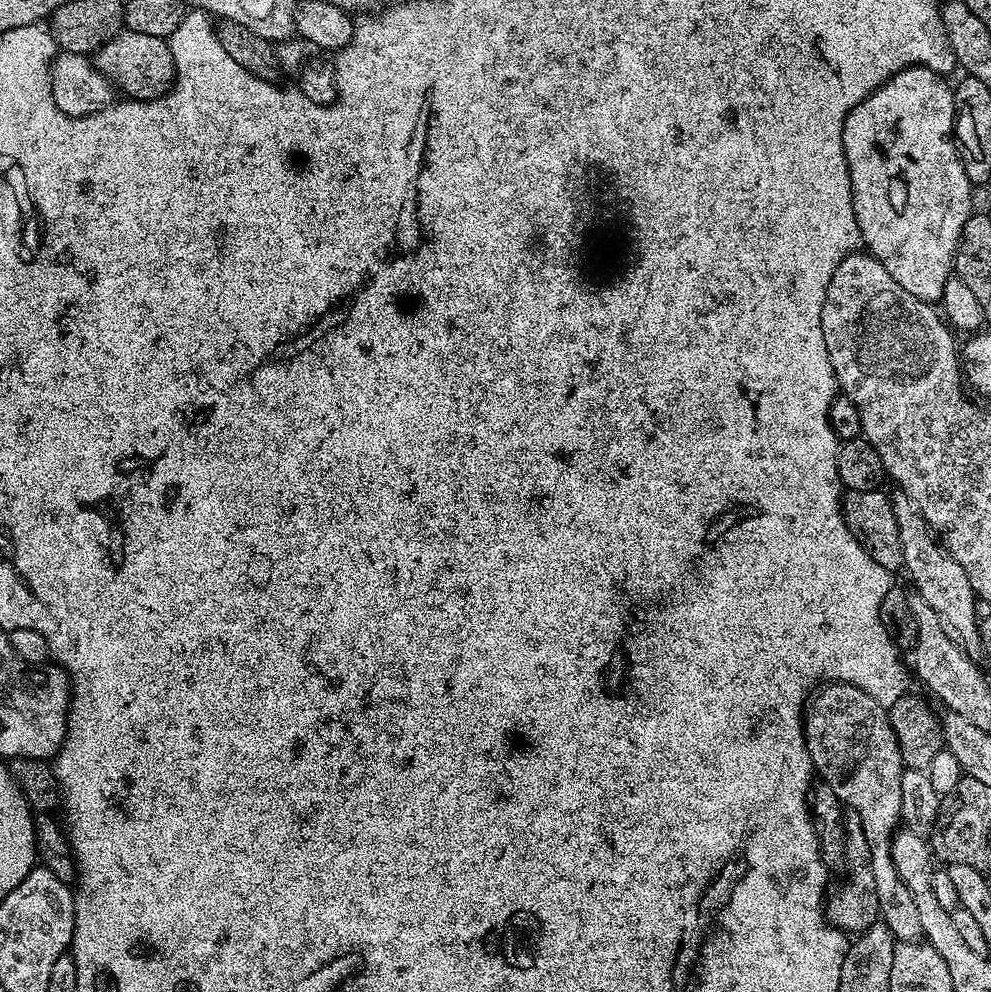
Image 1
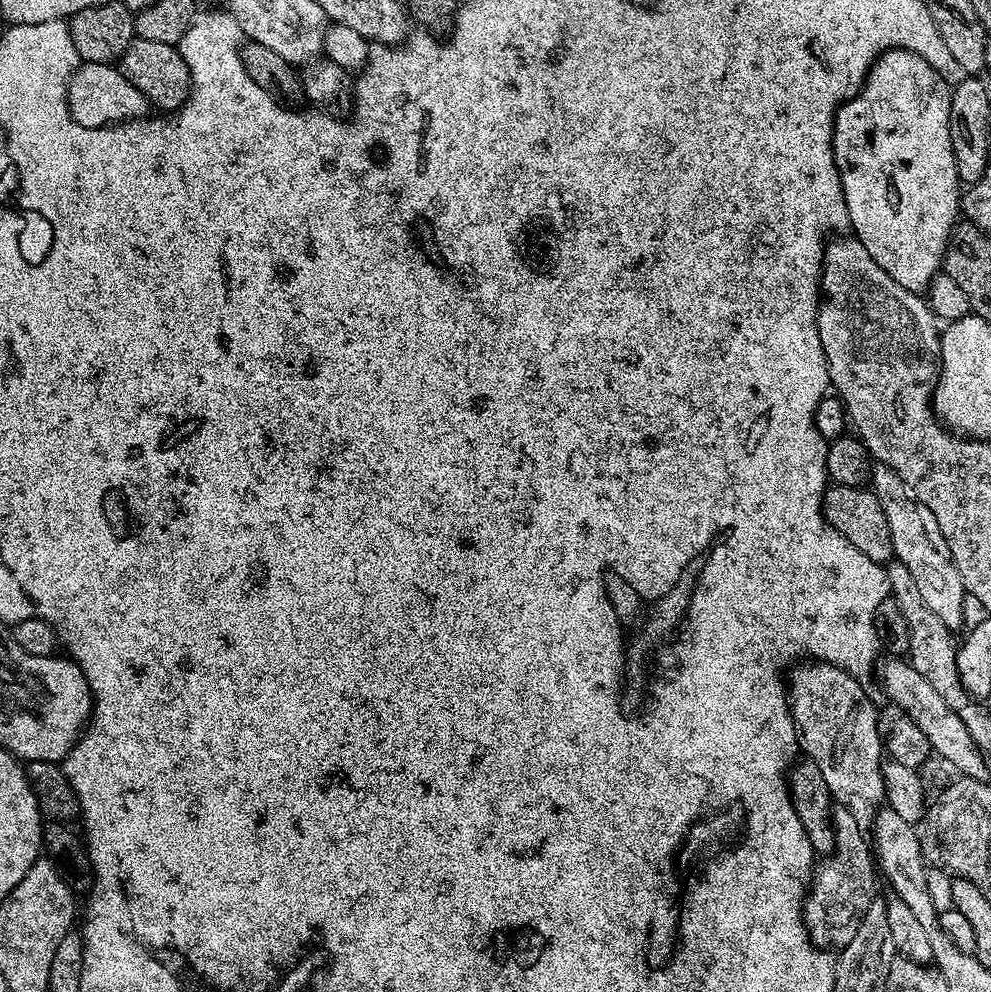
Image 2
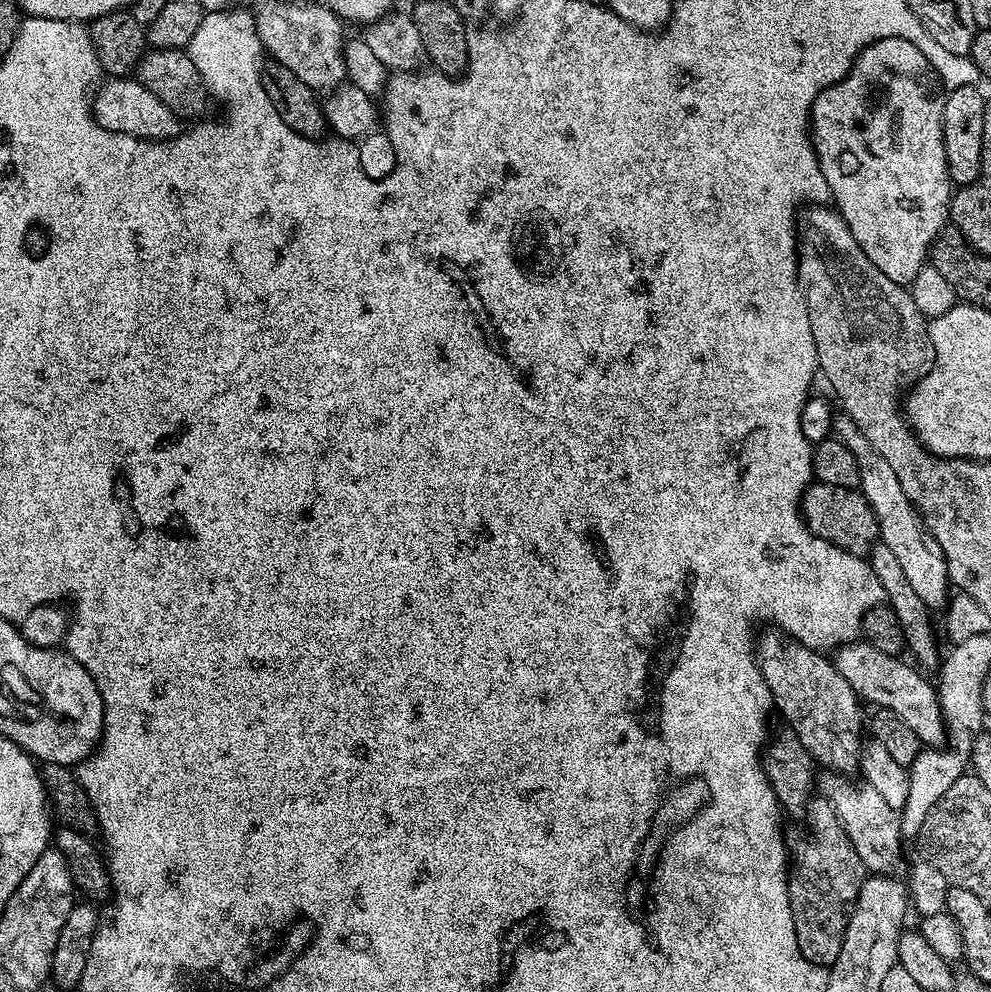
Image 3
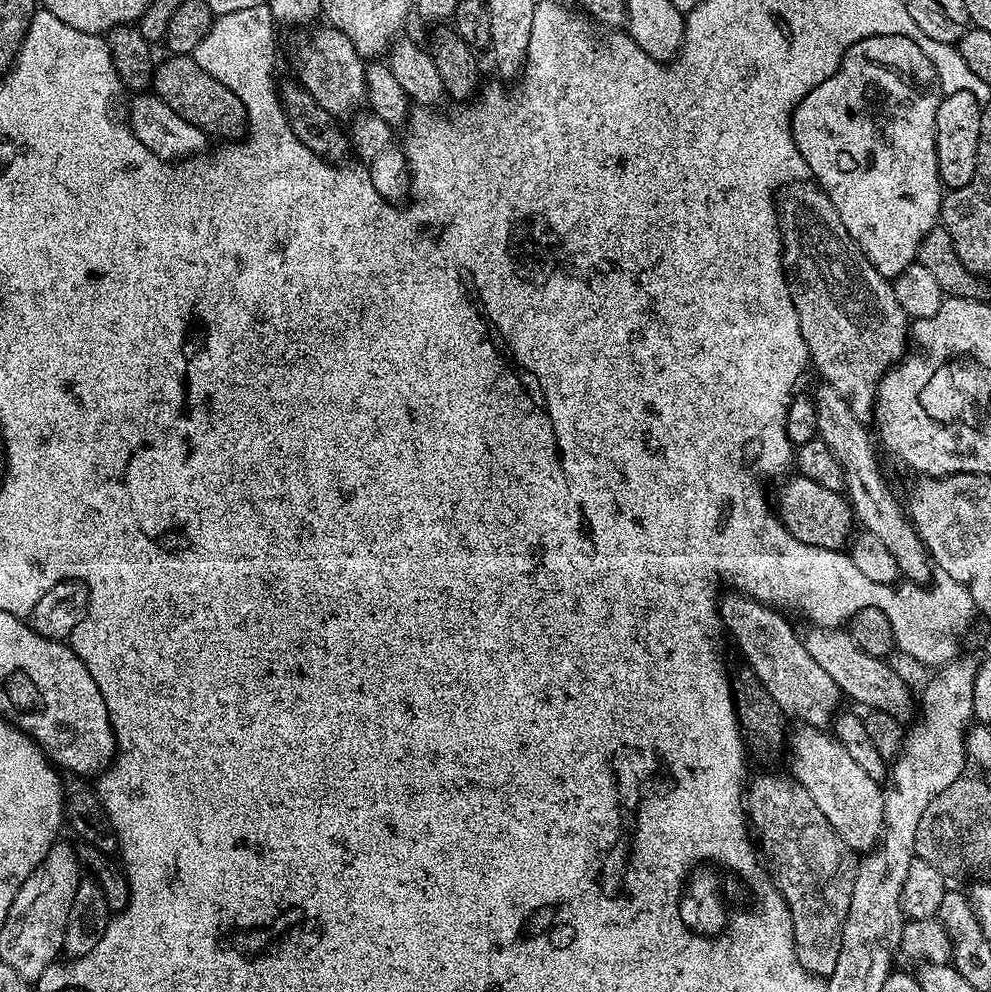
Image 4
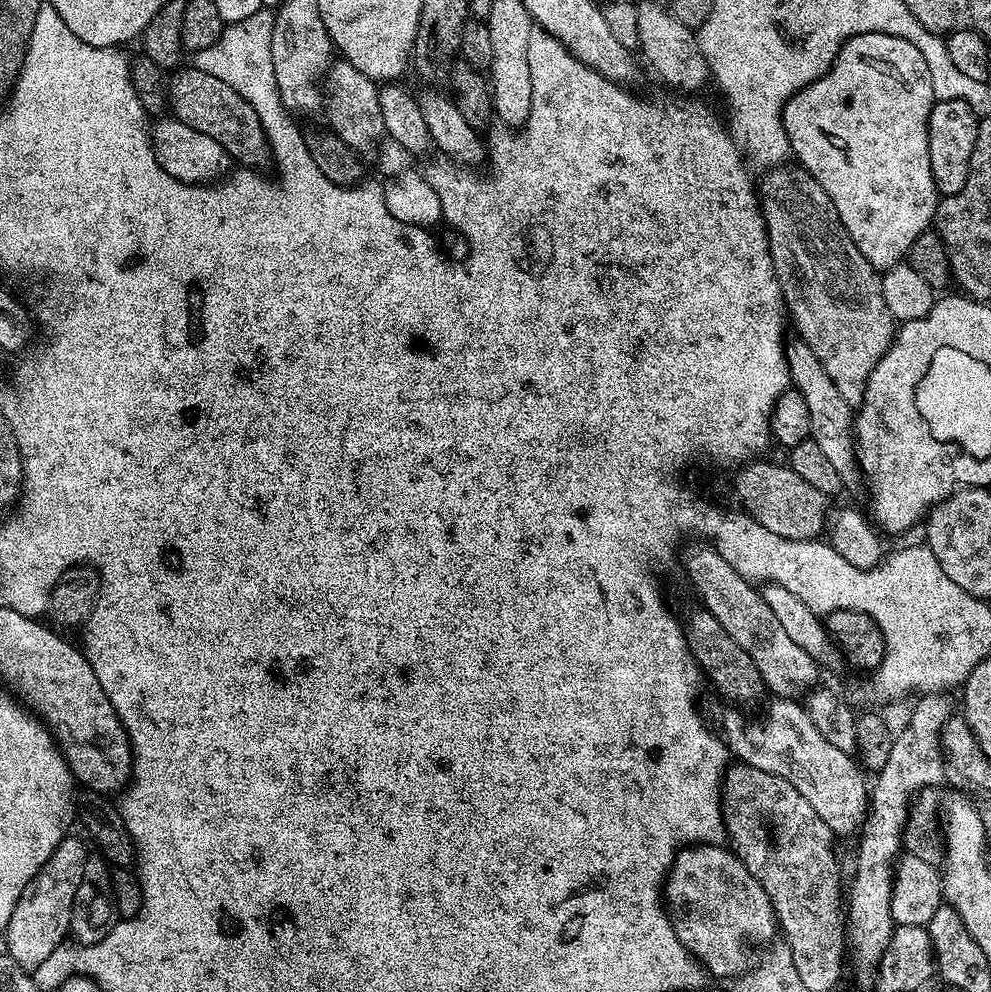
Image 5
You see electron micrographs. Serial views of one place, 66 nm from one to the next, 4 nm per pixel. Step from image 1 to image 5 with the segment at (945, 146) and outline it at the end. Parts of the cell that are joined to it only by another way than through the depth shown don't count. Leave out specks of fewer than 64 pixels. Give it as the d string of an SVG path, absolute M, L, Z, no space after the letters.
M871 32L870 34L858 34L847 40L842 50L838 50L830 70L822 74L822 78L798 90L798 94L791 96L784 107L784 129L788 135L788 147L794 160L796 156L795 163L807 170L816 179L818 186L822 186L822 190L826 190L830 202L834 202L834 210L838 210L838 218L842 226L846 226L846 234L854 238L854 246L862 250L862 258L866 258L866 262L870 262L870 266L877 270L887 270L901 263L907 257L910 246L914 246L914 238L918 238L918 234L927 232L933 227L938 193L934 186L934 174L930 174L928 119L932 105L936 101L934 86L930 82L930 70L926 66L926 58L918 54L918 46L906 42L906 38Z

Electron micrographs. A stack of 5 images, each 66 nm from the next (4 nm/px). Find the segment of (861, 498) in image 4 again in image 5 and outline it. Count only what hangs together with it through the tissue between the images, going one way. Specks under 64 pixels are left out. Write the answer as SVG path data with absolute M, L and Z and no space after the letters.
M792 338L784 345L786 362L788 363L788 375L791 387L796 388L806 398L806 407L810 409L810 439L818 442L818 447L822 449L822 454L830 458L834 470L842 478L845 486L851 486L858 480L858 465L856 463L856 446L854 443L854 408L853 405L838 394L834 382L830 382L830 374L822 370L822 362L818 362L818 357L806 342L799 338Z

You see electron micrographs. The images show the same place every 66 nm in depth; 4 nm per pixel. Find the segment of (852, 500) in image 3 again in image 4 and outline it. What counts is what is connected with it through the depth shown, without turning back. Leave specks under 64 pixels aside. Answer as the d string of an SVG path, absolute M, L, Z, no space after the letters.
M796 474L778 492L777 515L795 540L819 548L843 549L854 532L852 506L844 492L826 490L818 482Z

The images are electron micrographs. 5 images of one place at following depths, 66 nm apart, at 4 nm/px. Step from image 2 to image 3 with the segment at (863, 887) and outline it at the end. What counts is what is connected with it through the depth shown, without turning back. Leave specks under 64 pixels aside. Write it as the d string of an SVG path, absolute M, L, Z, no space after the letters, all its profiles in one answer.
M813 799L808 806L807 820L812 837L800 852L800 872L793 871L788 878L790 910L801 957L831 966L838 958L838 950L842 950L842 938L856 896L865 882L866 869L827 800Z

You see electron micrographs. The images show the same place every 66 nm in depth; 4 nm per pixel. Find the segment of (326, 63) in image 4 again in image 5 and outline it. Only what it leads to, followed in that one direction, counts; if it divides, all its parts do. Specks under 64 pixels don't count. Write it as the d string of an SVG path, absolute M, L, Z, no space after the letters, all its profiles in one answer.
M340 58L329 67L322 88L326 93L322 104L326 112L328 108L328 120L332 123L330 128L335 136L346 142L346 146L350 146L357 154L364 154L367 148L375 149L385 135L377 81L366 78L354 70L350 62Z

